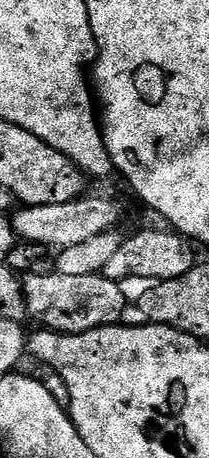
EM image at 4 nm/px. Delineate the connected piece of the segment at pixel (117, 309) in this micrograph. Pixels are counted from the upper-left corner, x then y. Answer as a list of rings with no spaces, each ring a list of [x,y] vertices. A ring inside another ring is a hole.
[[[32,271],[32,273],[27,278],[23,278],[23,287],[25,295],[25,303],[28,307],[27,316],[33,321],[41,321],[39,324],[43,328],[51,329],[54,333],[85,333],[86,331],[94,331],[95,329],[101,329],[107,325],[119,325],[121,324],[122,318],[120,317],[124,313],[124,289],[125,286],[119,281],[111,281],[110,278],[104,276],[103,273],[95,273],[94,275],[62,275],[61,273],[55,271],[49,271],[49,273],[36,273],[40,271]]]

